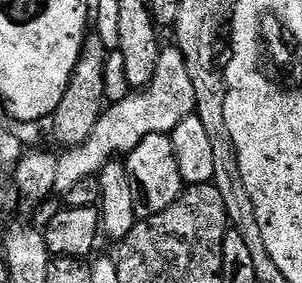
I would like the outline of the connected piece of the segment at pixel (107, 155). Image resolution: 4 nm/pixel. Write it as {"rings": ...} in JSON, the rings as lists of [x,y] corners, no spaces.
{"rings":[[[175,47],[161,48],[158,67],[147,89],[129,92],[126,99],[111,102],[101,113],[94,131],[90,131],[86,143],[59,154],[55,192],[63,195],[70,191],[70,187],[74,187],[74,183],[87,177],[96,177],[108,161],[132,153],[134,147],[138,147],[138,143],[146,139],[146,135],[172,134],[174,127],[178,127],[182,119],[193,116],[195,111],[194,87],[190,84],[190,75],[186,71],[180,50]]]}

